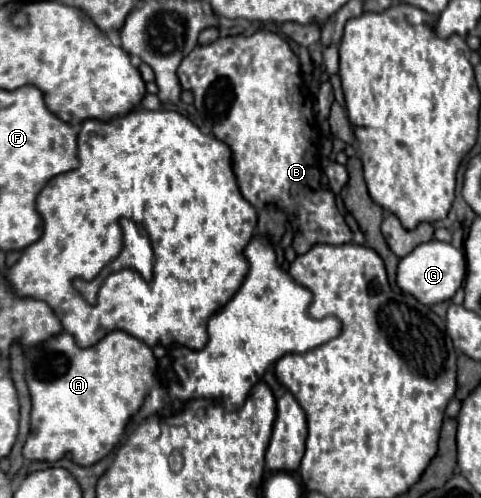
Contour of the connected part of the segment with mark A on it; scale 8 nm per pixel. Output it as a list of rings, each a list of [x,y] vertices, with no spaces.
[[[113,330],[91,348],[79,348],[71,334],[61,334],[25,350],[25,382],[33,408],[23,456],[43,462],[69,456],[75,464],[93,466],[119,444],[129,418],[151,392],[159,366],[149,346],[123,330]]]

